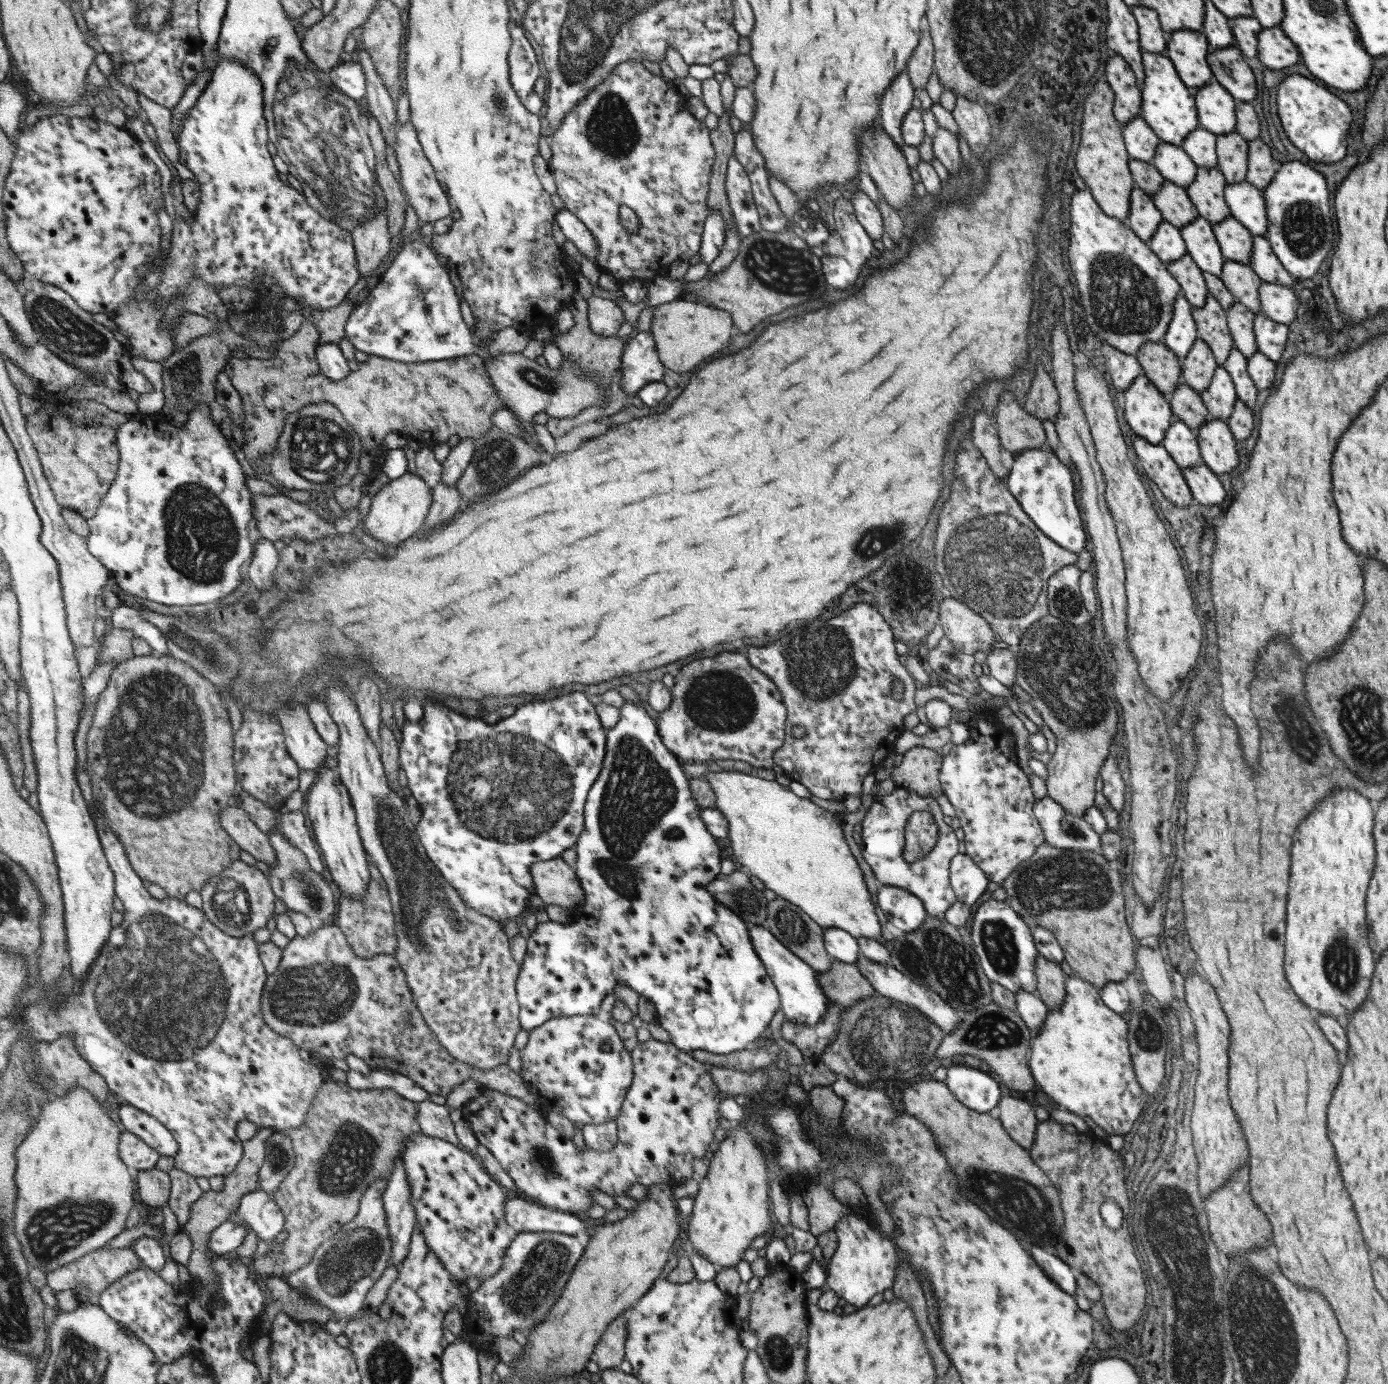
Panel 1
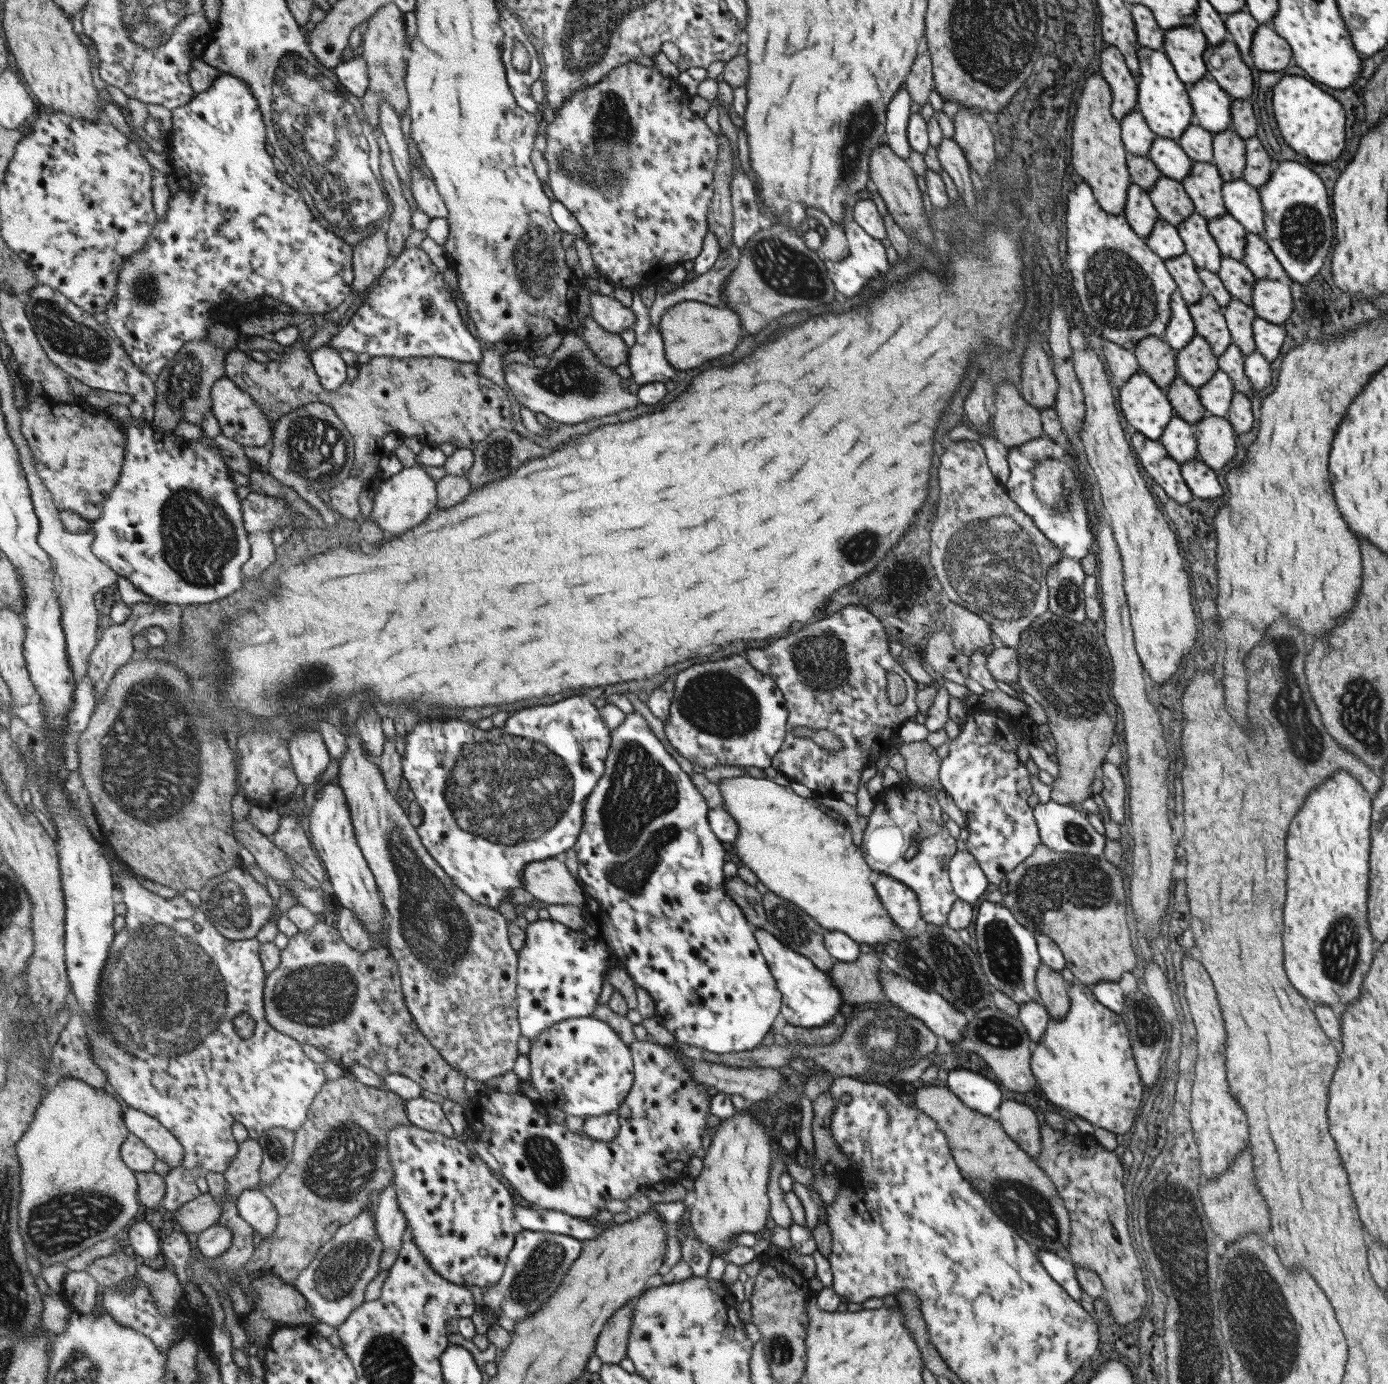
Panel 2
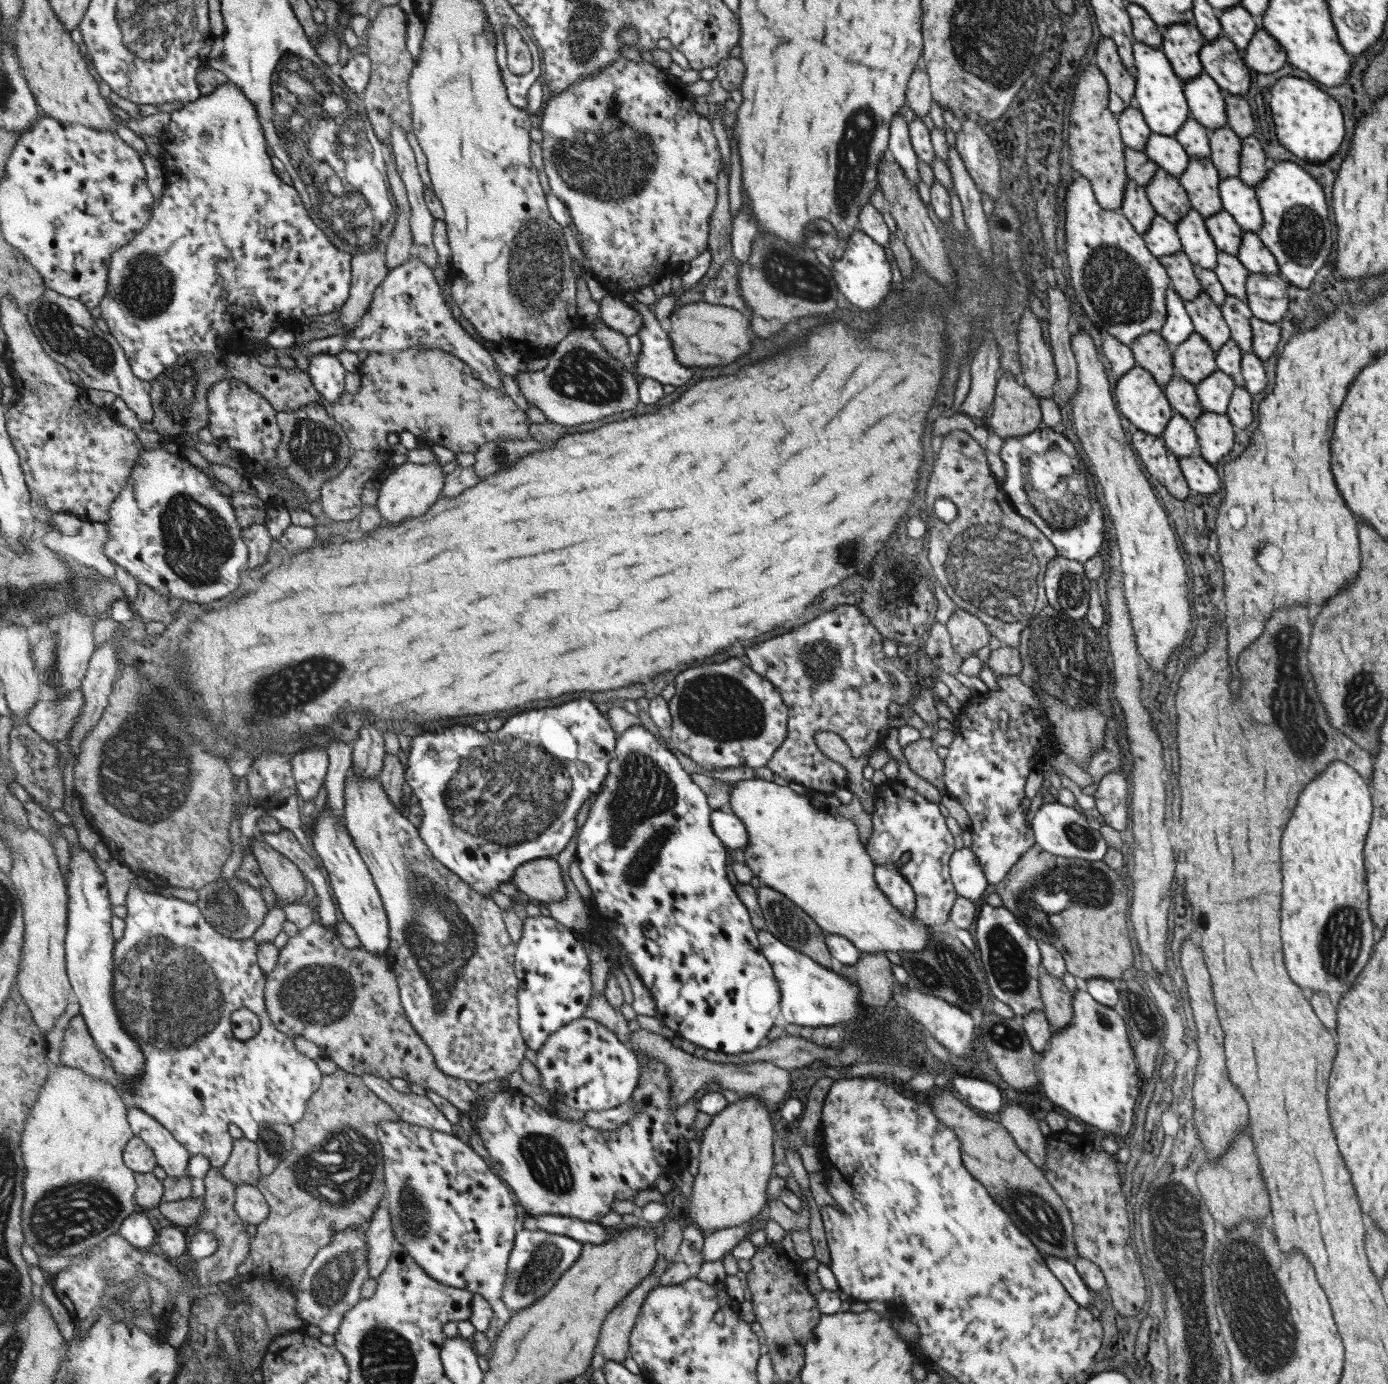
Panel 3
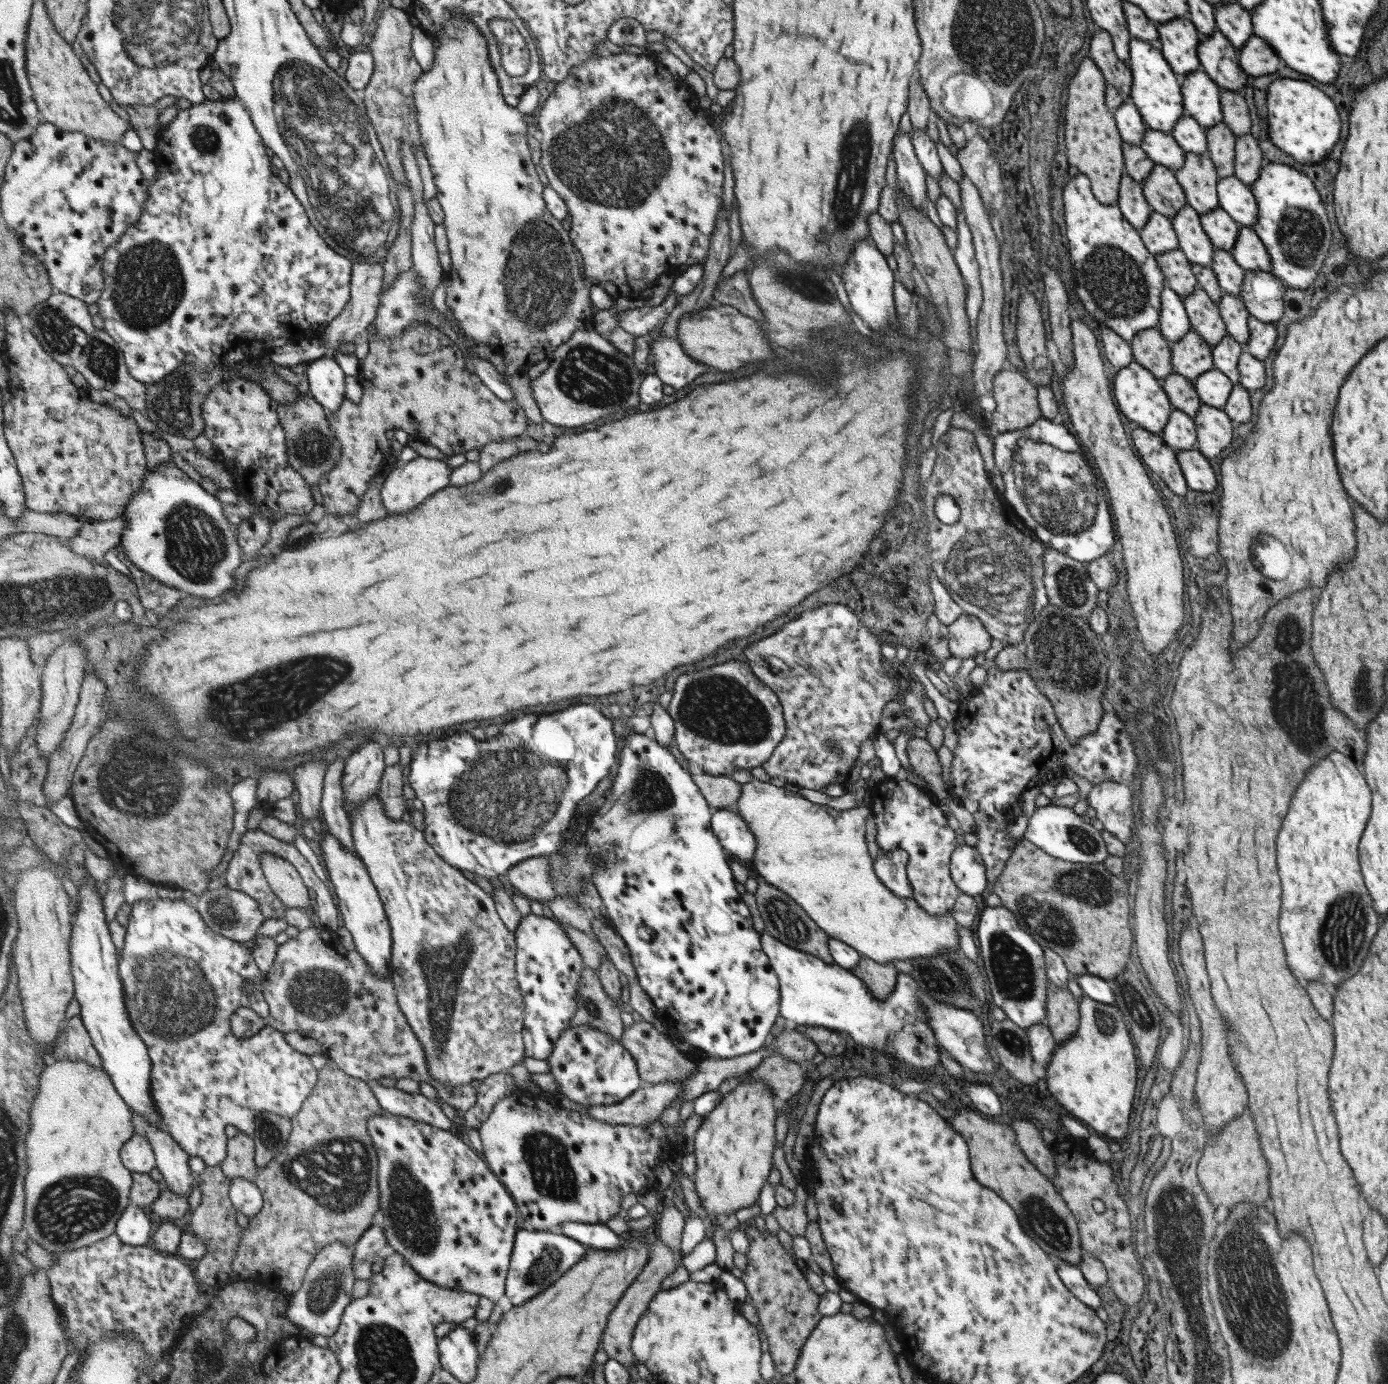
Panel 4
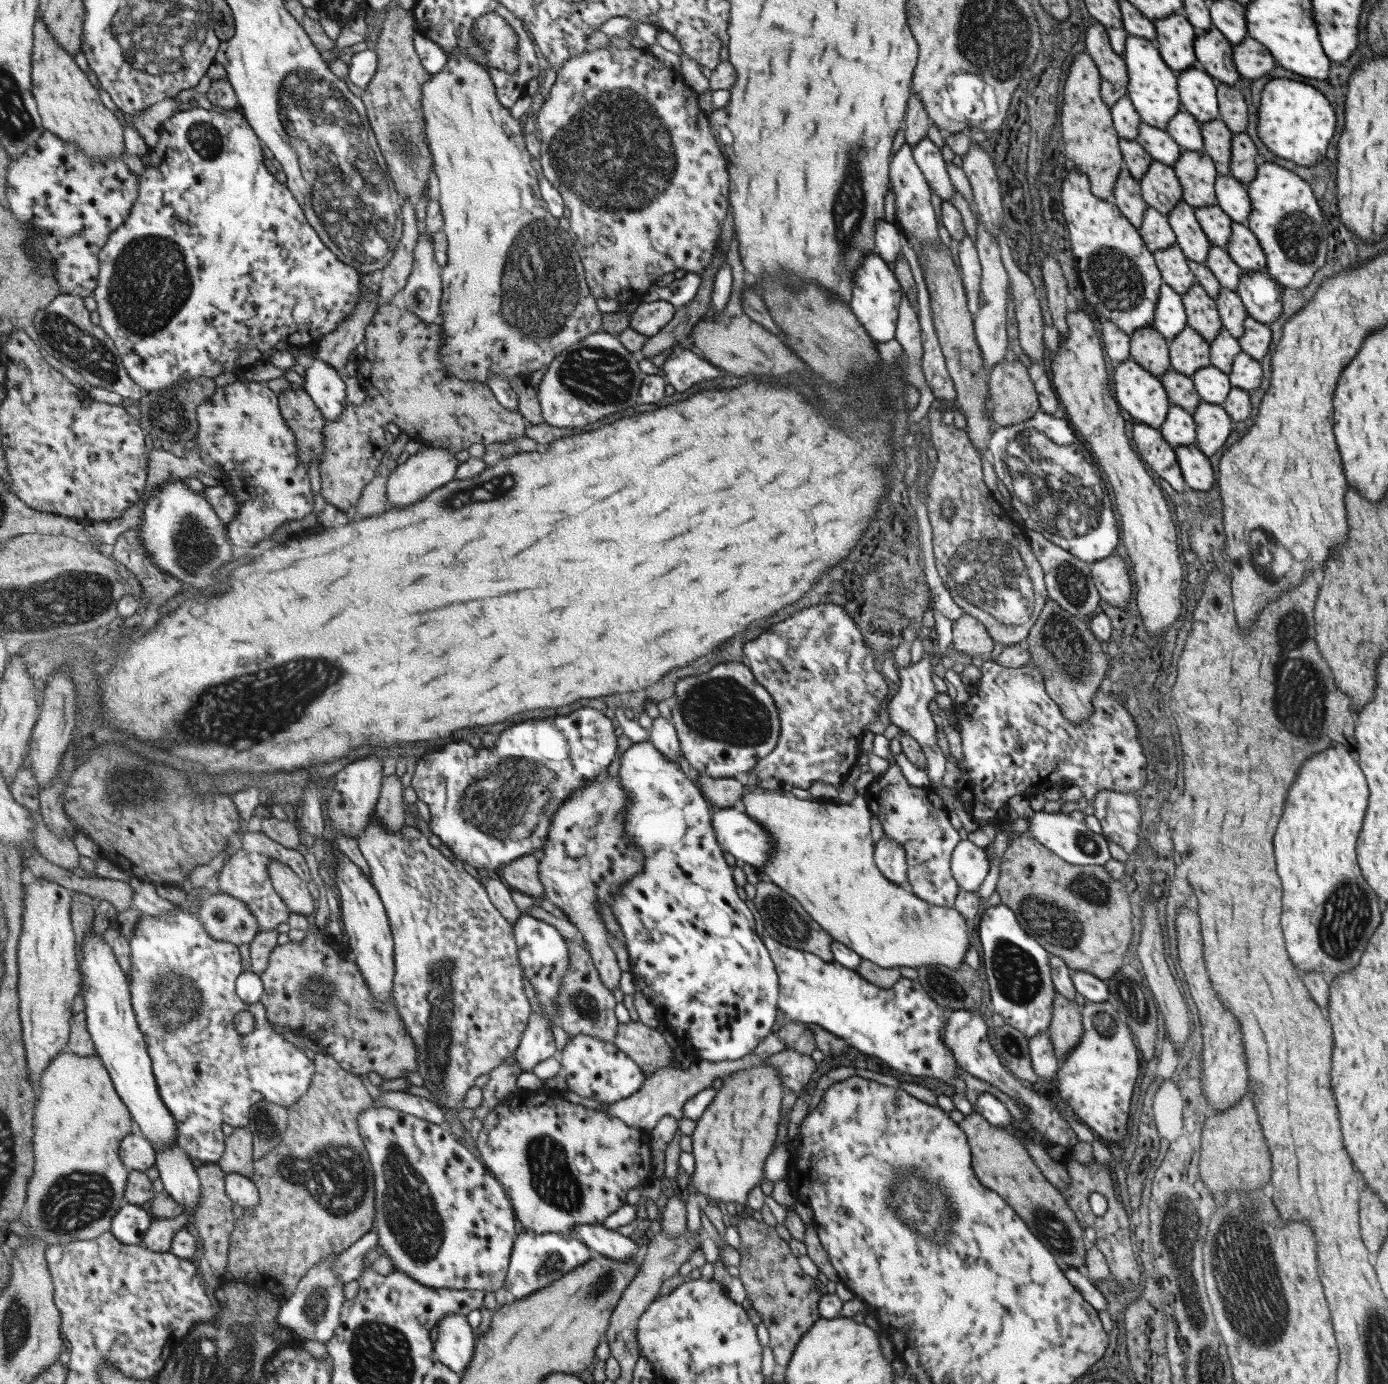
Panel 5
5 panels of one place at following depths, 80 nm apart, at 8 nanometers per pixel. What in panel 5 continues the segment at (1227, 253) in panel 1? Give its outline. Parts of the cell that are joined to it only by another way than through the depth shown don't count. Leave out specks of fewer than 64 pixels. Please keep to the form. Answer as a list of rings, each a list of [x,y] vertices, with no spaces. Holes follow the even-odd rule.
[[[1216,205],[1193,210],[1194,217],[1210,244],[1225,248],[1231,234],[1232,220]]]

